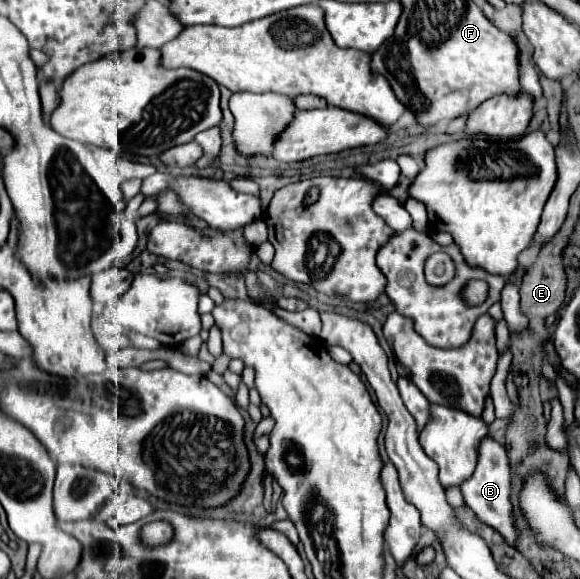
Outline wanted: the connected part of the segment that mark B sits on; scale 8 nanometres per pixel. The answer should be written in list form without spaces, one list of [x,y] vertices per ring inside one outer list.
[[[485,438],[481,448],[479,448],[479,462],[477,468],[473,472],[473,476],[461,486],[465,504],[477,514],[477,518],[481,522],[485,522],[487,526],[491,526],[493,530],[497,530],[505,542],[515,548],[517,546],[517,526],[515,526],[515,512],[513,512],[513,504],[511,504],[511,468],[509,468],[509,458],[505,448],[495,442],[493,438]]]

